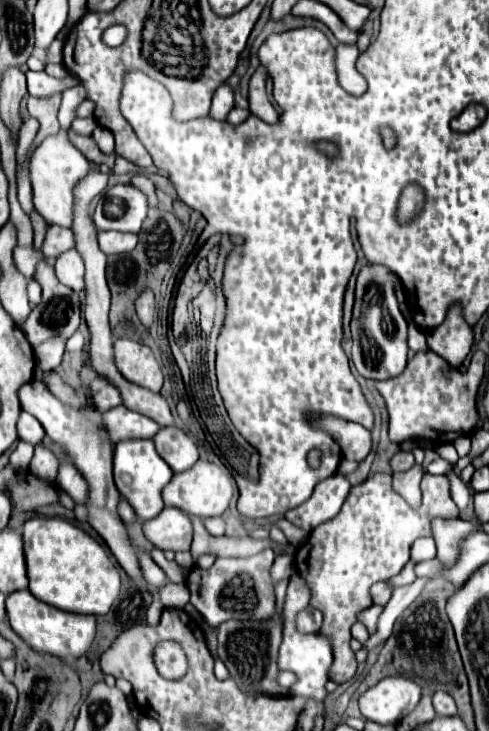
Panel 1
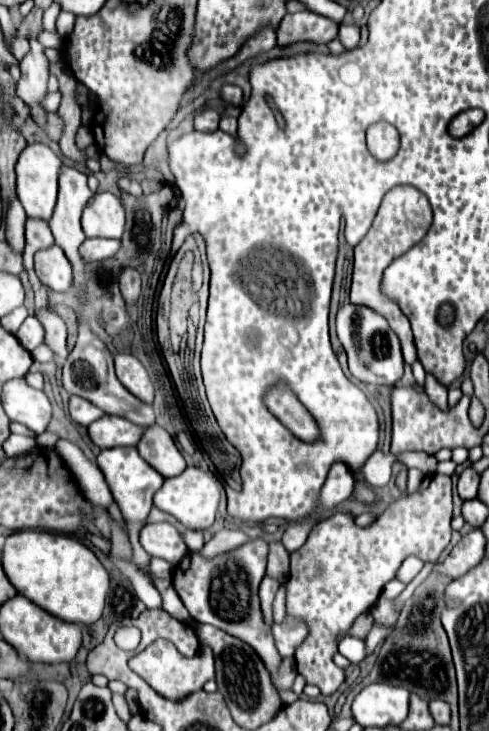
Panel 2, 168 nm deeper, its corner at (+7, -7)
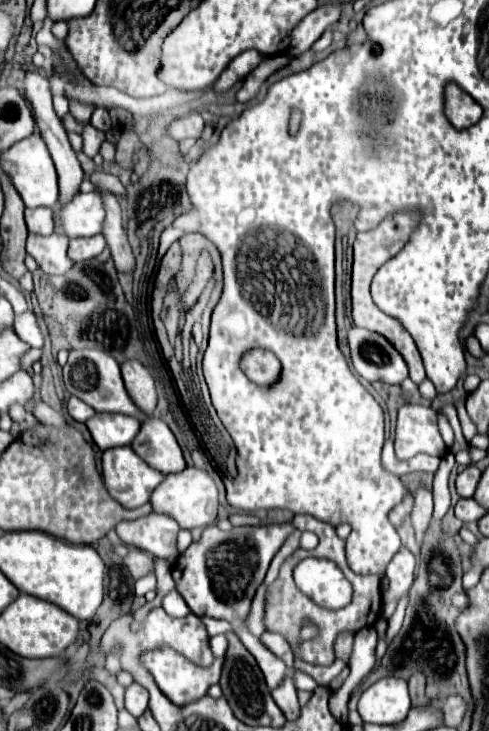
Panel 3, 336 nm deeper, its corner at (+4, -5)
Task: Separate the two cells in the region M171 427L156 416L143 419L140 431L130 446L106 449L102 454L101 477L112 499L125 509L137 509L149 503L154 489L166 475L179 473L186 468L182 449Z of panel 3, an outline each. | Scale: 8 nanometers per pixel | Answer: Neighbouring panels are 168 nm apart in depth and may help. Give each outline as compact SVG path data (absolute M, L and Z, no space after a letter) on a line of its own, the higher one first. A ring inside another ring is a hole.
M156 416L143 419L130 448L150 467L164 476L186 468L182 449L171 427Z
M129 446L106 449L106 451L103 451L101 459L101 477L105 489L108 490L110 497L120 503L125 509L137 509L149 503L154 489L160 485L160 482L165 477L163 473L156 471L156 469L153 469L148 463L140 459Z

